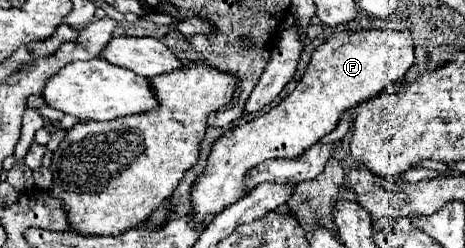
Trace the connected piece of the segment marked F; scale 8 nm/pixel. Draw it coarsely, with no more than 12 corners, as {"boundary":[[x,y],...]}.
{"boundary":[[343,30],[279,106],[215,140],[195,222],[413,66],[409,30]]}

